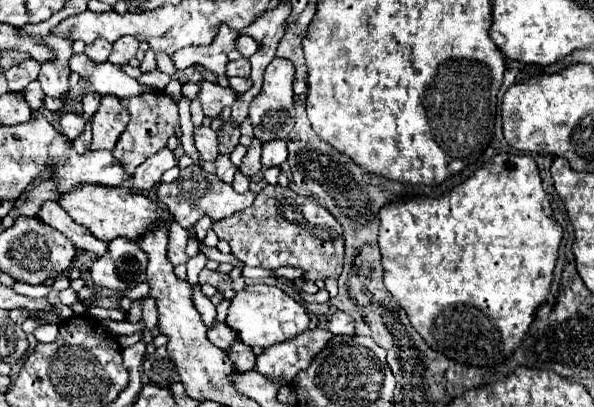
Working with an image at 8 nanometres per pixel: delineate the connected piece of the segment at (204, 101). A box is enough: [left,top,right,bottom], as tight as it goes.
[197,81,237,117]

